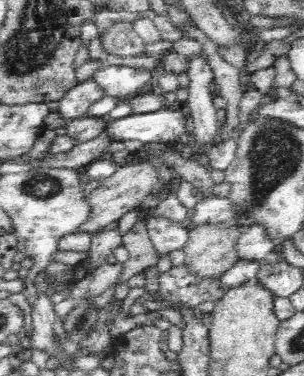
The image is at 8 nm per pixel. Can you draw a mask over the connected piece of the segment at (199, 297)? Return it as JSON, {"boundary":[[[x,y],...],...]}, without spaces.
{"boundary":[[[184,264],[180,268],[170,268],[159,276],[160,292],[166,301],[184,304],[191,309],[198,308],[208,300],[219,301],[224,292],[221,289],[221,279],[214,281],[209,278],[193,277]]]}

